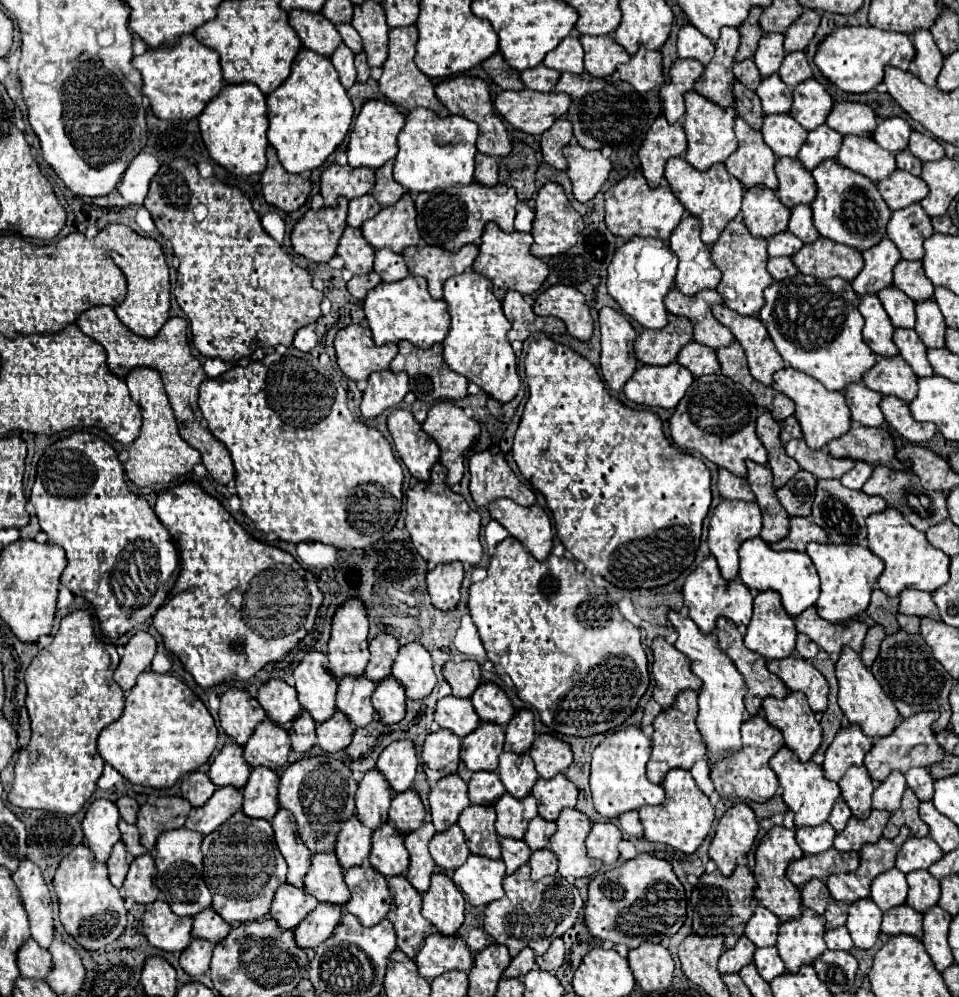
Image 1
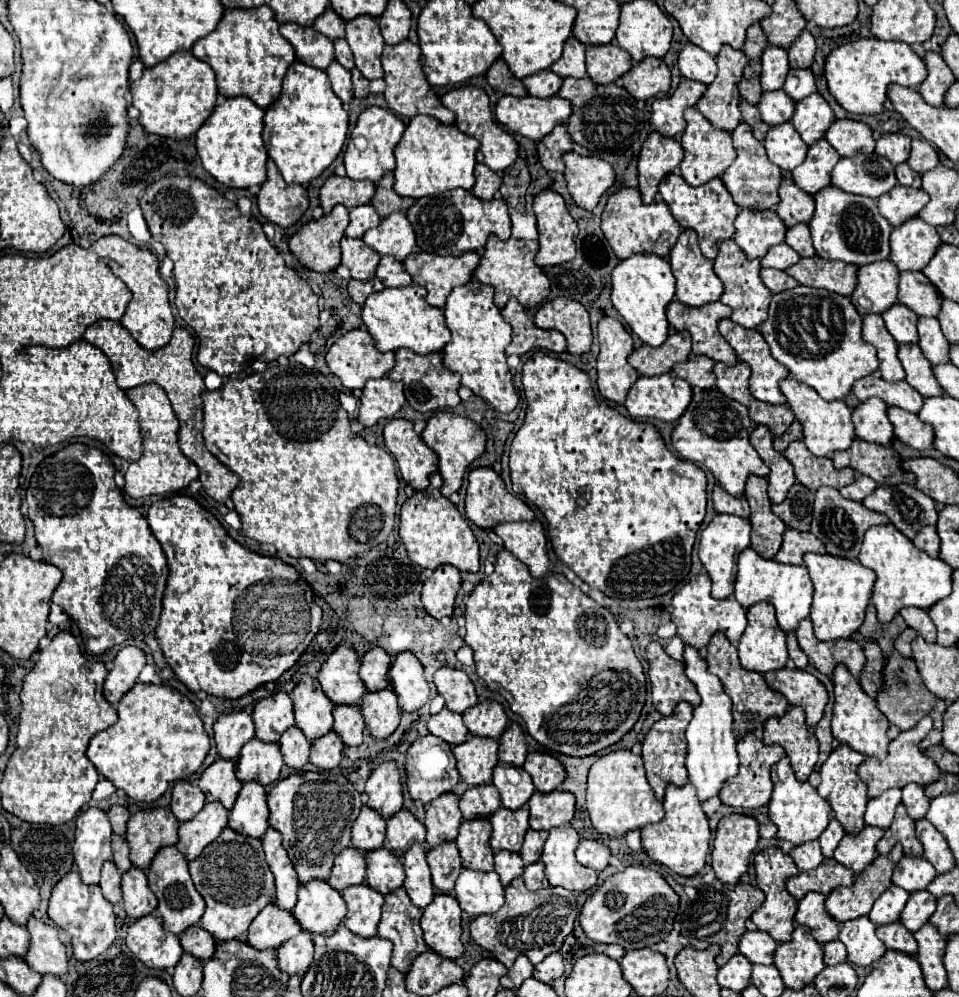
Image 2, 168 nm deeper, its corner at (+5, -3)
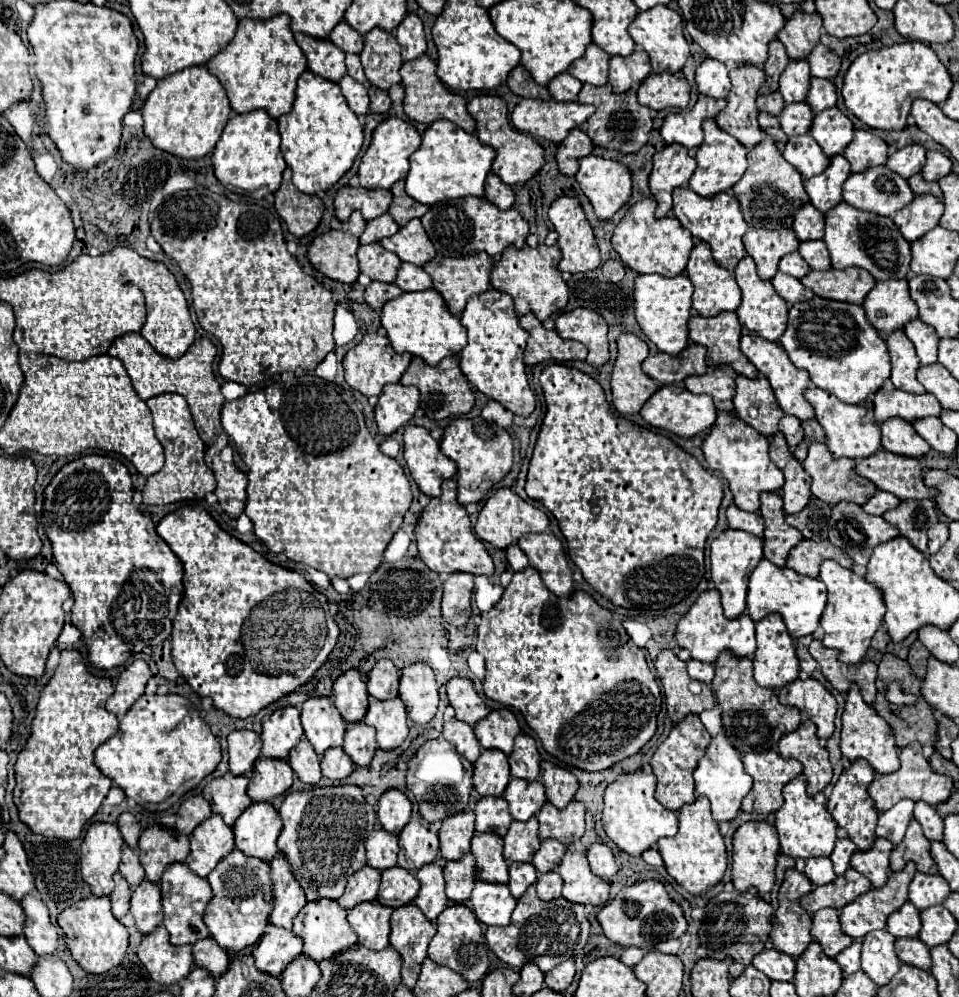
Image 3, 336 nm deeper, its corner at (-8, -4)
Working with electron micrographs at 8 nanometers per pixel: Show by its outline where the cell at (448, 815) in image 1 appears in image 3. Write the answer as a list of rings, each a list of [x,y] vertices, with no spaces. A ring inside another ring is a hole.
[[[458,812],[458,816],[448,816],[442,820],[440,828],[440,854],[446,860],[458,860],[470,852],[470,840],[474,836],[474,812]]]

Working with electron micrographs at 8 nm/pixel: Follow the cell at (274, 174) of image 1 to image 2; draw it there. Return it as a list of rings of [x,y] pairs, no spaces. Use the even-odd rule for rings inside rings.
[[[269,159],[267,161],[267,181],[261,185],[257,203],[259,203],[261,215],[267,221],[271,221],[279,227],[291,227],[307,211],[309,197],[307,197],[305,187],[287,185],[281,179],[277,165]]]

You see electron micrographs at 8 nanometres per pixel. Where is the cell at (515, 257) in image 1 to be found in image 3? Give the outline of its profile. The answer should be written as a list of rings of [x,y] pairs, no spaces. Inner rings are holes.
[[[540,244],[536,248],[508,246],[502,252],[502,258],[492,268],[490,284],[492,288],[508,292],[514,298],[518,316],[524,316],[526,312],[534,312],[538,320],[546,320],[552,314],[560,312],[568,302],[568,286],[558,270],[560,256],[562,254],[558,246],[546,246],[546,244]]]

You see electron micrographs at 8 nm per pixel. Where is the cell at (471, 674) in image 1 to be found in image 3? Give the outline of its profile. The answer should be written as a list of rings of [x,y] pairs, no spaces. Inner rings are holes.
[[[452,678],[446,684],[446,694],[456,710],[456,718],[470,726],[474,726],[490,712],[484,698],[474,690],[474,682],[470,678]]]

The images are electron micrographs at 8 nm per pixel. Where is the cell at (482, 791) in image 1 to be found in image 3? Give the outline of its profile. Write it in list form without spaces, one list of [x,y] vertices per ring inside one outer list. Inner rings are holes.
[[[502,796],[480,798],[474,806],[474,812],[476,812],[476,832],[496,832],[498,836],[504,836],[512,822],[508,804]]]

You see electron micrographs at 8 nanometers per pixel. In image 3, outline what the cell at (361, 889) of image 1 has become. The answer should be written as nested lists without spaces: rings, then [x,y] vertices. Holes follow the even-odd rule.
[[[366,902],[358,904],[354,910],[348,912],[348,922],[358,934],[358,942],[370,950],[382,950],[388,946],[390,936],[390,912],[382,904]]]

